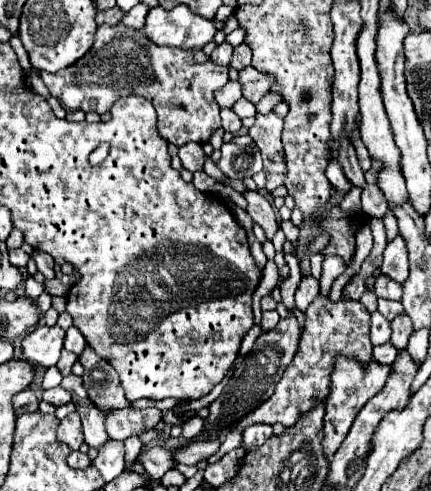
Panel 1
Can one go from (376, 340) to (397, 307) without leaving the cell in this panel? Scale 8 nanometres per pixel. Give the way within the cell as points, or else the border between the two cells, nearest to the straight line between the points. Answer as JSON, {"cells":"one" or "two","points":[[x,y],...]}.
{"cells":"two","points":[[377,311],[379,311],[391,323]]}

